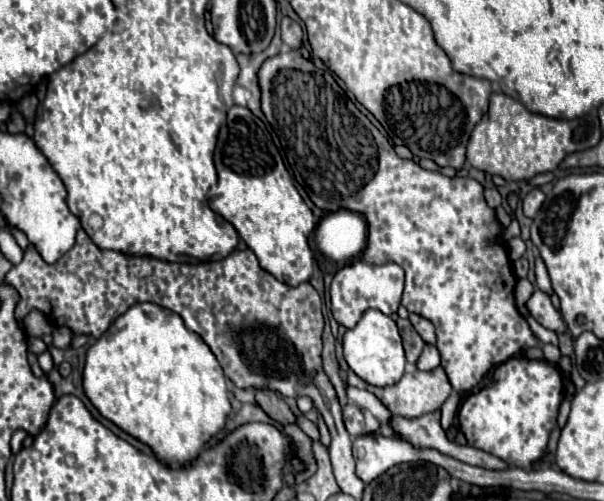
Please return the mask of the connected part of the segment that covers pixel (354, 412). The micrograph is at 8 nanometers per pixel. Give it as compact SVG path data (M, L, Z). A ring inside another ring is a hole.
M346 405L342 413L344 413L344 425L346 425L350 437L362 435L364 433L364 415L362 415L362 411L354 405Z

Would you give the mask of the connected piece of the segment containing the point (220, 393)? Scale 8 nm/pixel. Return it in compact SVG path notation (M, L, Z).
M136 303L130 307L86 351L82 385L86 397L102 417L150 445L164 463L194 459L204 443L224 427L230 413L228 385L216 355L198 333L186 329L178 313L156 303Z

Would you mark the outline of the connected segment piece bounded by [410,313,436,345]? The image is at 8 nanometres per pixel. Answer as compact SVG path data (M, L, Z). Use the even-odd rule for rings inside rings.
M412 313L412 315L410 315L410 323L412 323L412 325L414 325L414 329L418 331L418 335L424 339L424 343L430 343L430 345L434 345L434 343L436 343L434 325L432 325L428 319L424 319L424 317L420 317L420 315Z

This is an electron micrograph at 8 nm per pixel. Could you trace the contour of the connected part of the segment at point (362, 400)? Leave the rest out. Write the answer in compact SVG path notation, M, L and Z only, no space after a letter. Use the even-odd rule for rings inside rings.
M346 387L346 395L348 395L348 401L352 401L354 405L362 407L364 411L370 411L380 423L388 423L388 419L392 417L392 413L370 393L370 391L364 391L364 389L356 389L356 387Z

